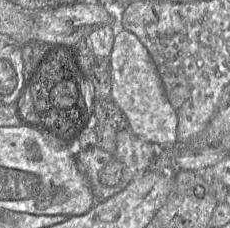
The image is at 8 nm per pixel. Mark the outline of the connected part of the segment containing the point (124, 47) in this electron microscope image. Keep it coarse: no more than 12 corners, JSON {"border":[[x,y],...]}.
{"border":[[128,30],[108,58],[110,98],[156,146],[178,118],[147,48]]}

